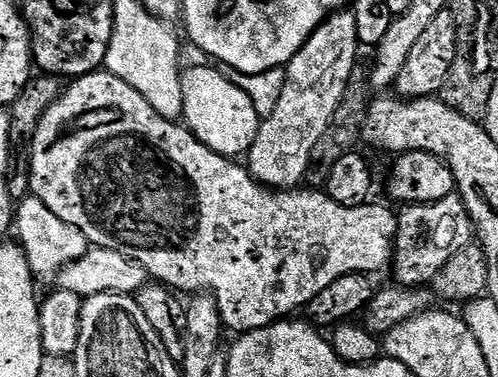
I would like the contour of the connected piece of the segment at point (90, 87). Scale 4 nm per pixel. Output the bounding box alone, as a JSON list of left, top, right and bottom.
[29,71,397,333]

